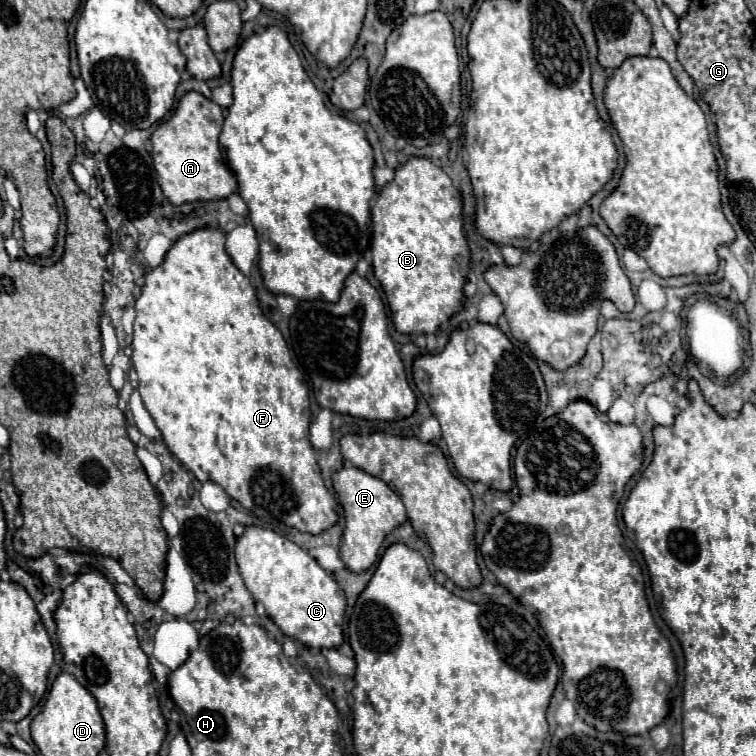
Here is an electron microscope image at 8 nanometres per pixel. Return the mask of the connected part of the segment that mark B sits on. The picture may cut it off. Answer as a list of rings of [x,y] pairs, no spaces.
[[[411,156],[395,170],[395,180],[385,184],[379,192],[373,208],[373,272],[381,282],[391,308],[393,324],[403,334],[433,334],[443,322],[447,322],[463,302],[463,284],[467,280],[469,268],[469,246],[463,236],[461,222],[461,194],[455,190],[449,174],[435,162],[419,156]]]

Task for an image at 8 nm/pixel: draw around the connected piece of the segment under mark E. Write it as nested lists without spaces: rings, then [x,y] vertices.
[[[343,466],[341,470],[337,470],[331,476],[331,480],[333,480],[333,488],[339,496],[339,502],[345,510],[345,530],[341,536],[339,556],[349,570],[363,572],[375,564],[385,536],[395,526],[399,526],[401,522],[407,520],[405,506],[403,506],[401,498],[381,478],[375,478],[355,466]]]

